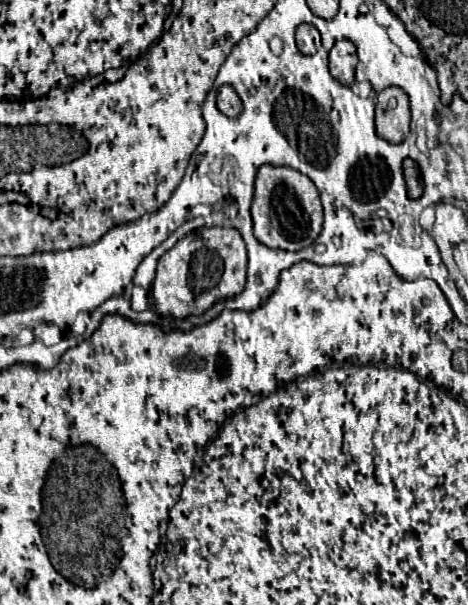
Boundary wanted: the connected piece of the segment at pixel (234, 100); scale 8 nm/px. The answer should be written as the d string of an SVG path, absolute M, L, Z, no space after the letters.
M222 85L218 89L218 109L226 115L226 117L238 117L242 111L242 101L238 97L238 93L230 87L230 85Z

